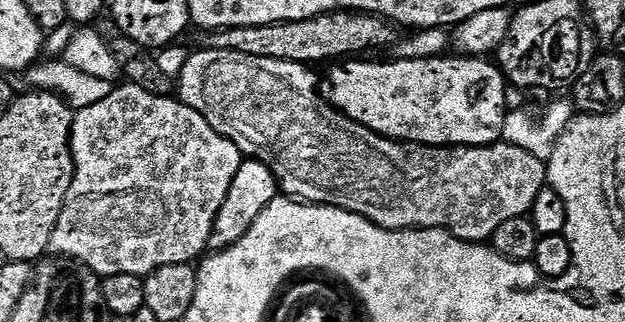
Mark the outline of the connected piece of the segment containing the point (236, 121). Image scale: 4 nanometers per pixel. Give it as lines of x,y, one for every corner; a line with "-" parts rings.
195,49
187,57
184,64
184,72
177,78
177,97
186,106
191,106
220,136
232,140
236,148
247,159
264,164
272,172
277,180
281,193
285,197
301,200
319,206
335,206
341,210
347,210
353,214
359,214
370,222
376,223
385,230
449,230
460,240
465,242
477,242
479,244
489,243
490,238
504,224
504,220
516,220
529,215
532,204
536,204
536,198
542,190
547,189
548,179
546,177
547,163
538,159
531,152
526,152
520,147
499,140
493,146
421,146
418,142
396,142
393,138
385,138
382,134
372,132
364,128
360,123
354,122
347,114
342,114
334,109
329,101
318,91
318,78
313,74
309,65
300,62
285,62
284,60
272,60
260,56
244,56
240,52
228,52
227,50
204,50

